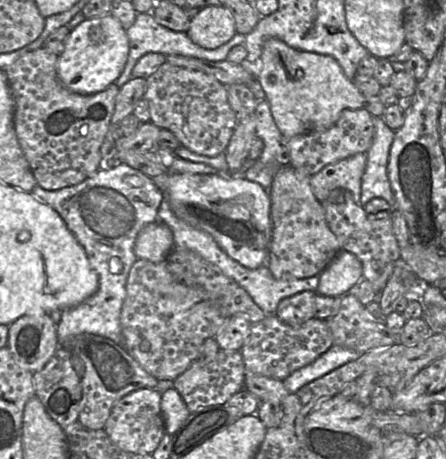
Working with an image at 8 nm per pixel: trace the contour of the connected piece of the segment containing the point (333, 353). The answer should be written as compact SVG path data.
M332 345L314 362L296 370L283 380L283 385L290 393L296 392L306 384L321 378L348 362L356 360L360 355L356 351L339 345Z

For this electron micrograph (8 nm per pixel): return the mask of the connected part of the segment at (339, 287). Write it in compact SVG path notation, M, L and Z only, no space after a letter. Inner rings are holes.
M341 253L319 275L316 294L340 298L347 294L362 277L362 264L352 253Z

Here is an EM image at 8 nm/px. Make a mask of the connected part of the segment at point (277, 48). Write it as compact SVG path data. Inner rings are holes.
M277 38L265 42L260 64L253 73L265 92L265 100L269 103L273 119L284 140L308 132L324 131L339 119L344 110L361 109L365 105L365 97L354 81L345 76L332 56L295 50Z

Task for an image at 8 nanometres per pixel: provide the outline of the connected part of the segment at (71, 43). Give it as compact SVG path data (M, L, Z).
M112 15L86 18L69 33L63 53L58 58L57 73L63 85L81 95L105 90L121 75L129 54L126 30Z

